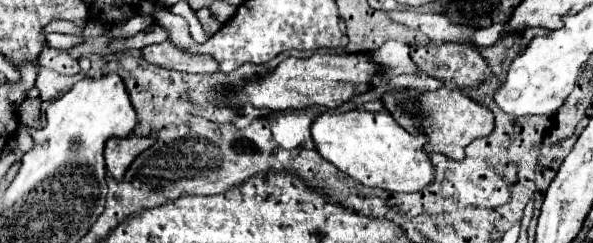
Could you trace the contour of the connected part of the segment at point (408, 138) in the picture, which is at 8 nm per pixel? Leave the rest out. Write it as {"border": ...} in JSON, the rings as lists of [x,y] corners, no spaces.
{"border":[[[353,109],[347,113],[321,113],[311,123],[311,137],[323,159],[367,187],[413,193],[433,181],[429,155],[423,151],[425,135],[413,137],[387,111],[369,113]]]}

